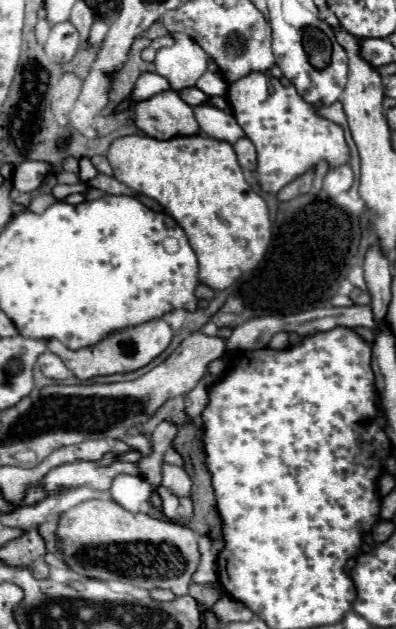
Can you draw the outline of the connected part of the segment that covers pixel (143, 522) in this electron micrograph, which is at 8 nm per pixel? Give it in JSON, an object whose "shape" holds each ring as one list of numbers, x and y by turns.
{"shape":[[90,499,62,513,56,533,60,539,58,545,64,553,64,561,72,571,80,575,96,577,96,579,130,581,142,589,154,589,154,587,170,589,178,597,188,595,192,573,196,571,198,559,200,559,196,533,192,529,178,525,174,521,150,517,146,513,130,513,128,509,124,509,112,499]]}

